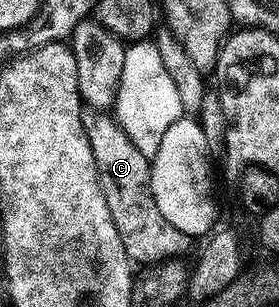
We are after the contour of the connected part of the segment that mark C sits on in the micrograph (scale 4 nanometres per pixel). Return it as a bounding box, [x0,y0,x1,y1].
[80,108,190,266]

